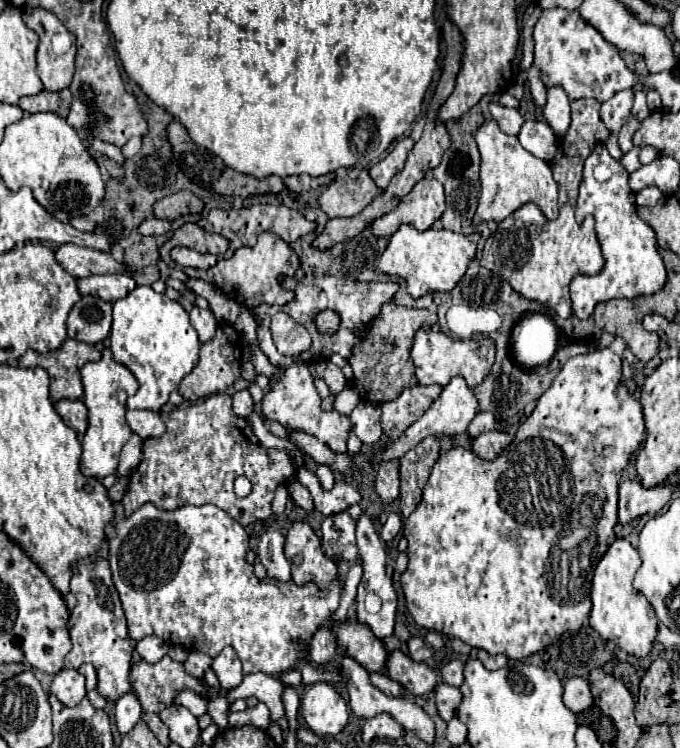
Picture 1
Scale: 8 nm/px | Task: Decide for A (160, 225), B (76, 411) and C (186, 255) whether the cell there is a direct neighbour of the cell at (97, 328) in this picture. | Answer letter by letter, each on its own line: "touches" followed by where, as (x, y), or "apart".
A: apart
B: apart
C: apart

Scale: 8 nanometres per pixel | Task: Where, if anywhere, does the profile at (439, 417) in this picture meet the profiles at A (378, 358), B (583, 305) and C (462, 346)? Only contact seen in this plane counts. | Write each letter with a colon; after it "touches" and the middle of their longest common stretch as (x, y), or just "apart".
A: apart
B: apart
C: touches (462, 377)

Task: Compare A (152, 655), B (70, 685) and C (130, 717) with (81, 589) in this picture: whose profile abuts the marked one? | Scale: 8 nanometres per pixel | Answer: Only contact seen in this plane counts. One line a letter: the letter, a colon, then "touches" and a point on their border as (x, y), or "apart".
A: touches (133, 648)
B: touches (71, 667)
C: touches (124, 693)

